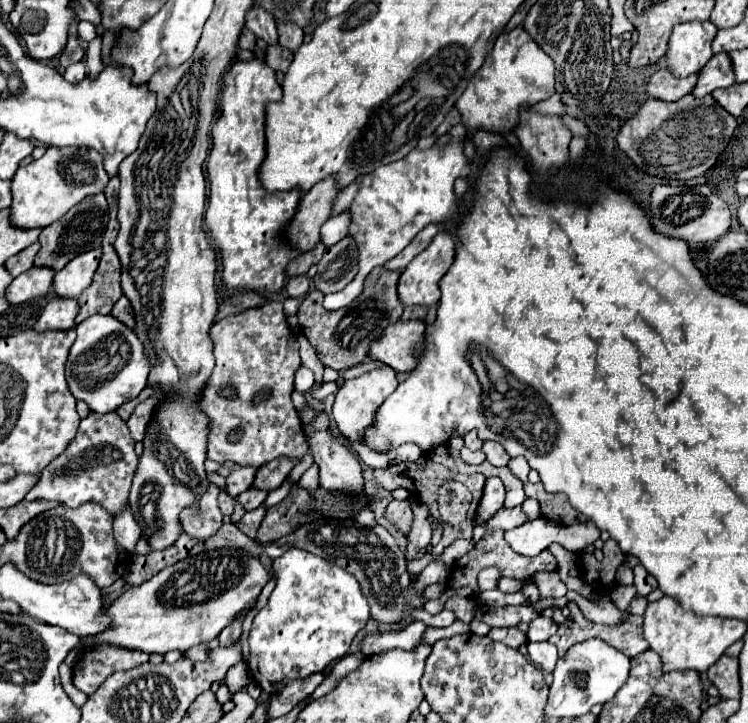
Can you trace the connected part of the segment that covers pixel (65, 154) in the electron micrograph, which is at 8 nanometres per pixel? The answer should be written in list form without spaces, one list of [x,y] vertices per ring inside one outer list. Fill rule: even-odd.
[[[47,147],[41,159],[19,167],[13,177],[13,205],[11,221],[17,227],[45,227],[63,217],[71,207],[89,195],[97,195],[109,183],[109,175],[103,167],[103,157],[85,147]]]

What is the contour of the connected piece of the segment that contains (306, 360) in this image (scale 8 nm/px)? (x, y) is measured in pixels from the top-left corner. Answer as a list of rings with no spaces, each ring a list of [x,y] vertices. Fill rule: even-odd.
[[[299,335],[297,341],[299,343],[301,365],[309,368],[314,373],[315,382],[323,383],[324,366],[318,359],[315,349],[304,335]]]

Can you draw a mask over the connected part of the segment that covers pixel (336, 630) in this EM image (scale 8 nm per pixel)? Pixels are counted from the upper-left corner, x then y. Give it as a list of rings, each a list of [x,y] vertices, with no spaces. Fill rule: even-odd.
[[[289,549],[283,553],[283,557],[273,561],[273,571],[277,585],[273,593],[269,595],[267,605],[255,615],[251,631],[249,631],[249,675],[253,681],[267,693],[273,695],[287,681],[309,677],[311,673],[323,671],[331,661],[341,659],[351,645],[351,639],[361,631],[371,613],[367,597],[363,597],[363,591],[359,589],[359,581],[351,577],[345,569],[339,569],[337,565],[331,565],[331,561],[321,561],[313,553],[307,553],[303,549]]]

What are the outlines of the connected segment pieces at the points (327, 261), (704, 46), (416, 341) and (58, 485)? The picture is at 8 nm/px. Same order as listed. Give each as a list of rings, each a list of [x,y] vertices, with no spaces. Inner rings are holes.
[[[345,237],[329,247],[319,261],[319,271],[313,277],[315,287],[321,293],[335,293],[353,281],[359,269],[359,249],[353,237]]]
[[[687,21],[673,27],[667,63],[677,77],[699,73],[703,65],[713,57],[711,41],[715,39],[717,27],[711,21]]]
[[[397,321],[383,331],[381,339],[371,343],[369,355],[395,371],[413,371],[415,363],[419,363],[415,351],[423,349],[423,331],[425,321]]]
[[[91,411],[85,419],[81,419],[81,425],[77,429],[75,439],[71,441],[71,445],[61,453],[61,457],[55,457],[55,461],[51,461],[41,473],[39,473],[39,481],[35,483],[35,487],[27,493],[25,499],[33,501],[33,499],[51,499],[51,501],[61,501],[67,507],[79,507],[87,501],[99,503],[105,511],[113,513],[121,513],[123,509],[127,509],[129,501],[129,489],[131,489],[131,479],[137,467],[137,453],[135,453],[135,441],[129,439],[129,429],[125,425],[125,421],[121,421],[117,417],[117,413],[95,413]]]

